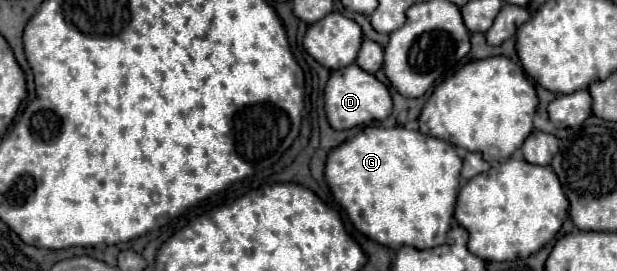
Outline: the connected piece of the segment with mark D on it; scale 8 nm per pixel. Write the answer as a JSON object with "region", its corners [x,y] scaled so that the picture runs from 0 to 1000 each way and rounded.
{"region":[[[577,232],[554,247],[548,262],[538,262],[528,328],[525,328],[525,387],[528,387],[528,432],[532,454],[554,483],[554,476],[567,476],[587,454],[600,454],[600,446],[619,446],[632,424],[635,410],[635,358],[632,336],[622,306],[616,306],[603,269],[577,247]]]}

